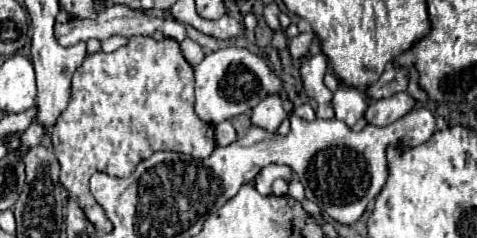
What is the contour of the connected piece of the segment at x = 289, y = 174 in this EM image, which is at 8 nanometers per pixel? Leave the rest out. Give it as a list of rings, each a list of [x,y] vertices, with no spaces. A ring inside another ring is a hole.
[[[267,165],[259,171],[255,179],[255,187],[261,195],[271,195],[271,183],[275,179],[285,179],[287,183],[293,179],[293,169],[289,165]]]

